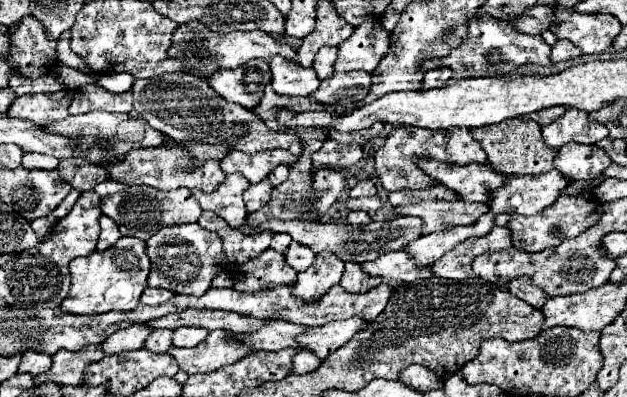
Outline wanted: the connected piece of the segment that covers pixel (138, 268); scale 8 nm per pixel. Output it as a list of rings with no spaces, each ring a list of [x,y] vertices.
[[[122,237],[112,249],[94,251],[88,257],[78,257],[68,267],[72,285],[60,309],[66,309],[74,315],[98,315],[108,311],[130,311],[138,305],[140,295],[146,289],[150,259],[146,255],[146,241],[136,237]]]

